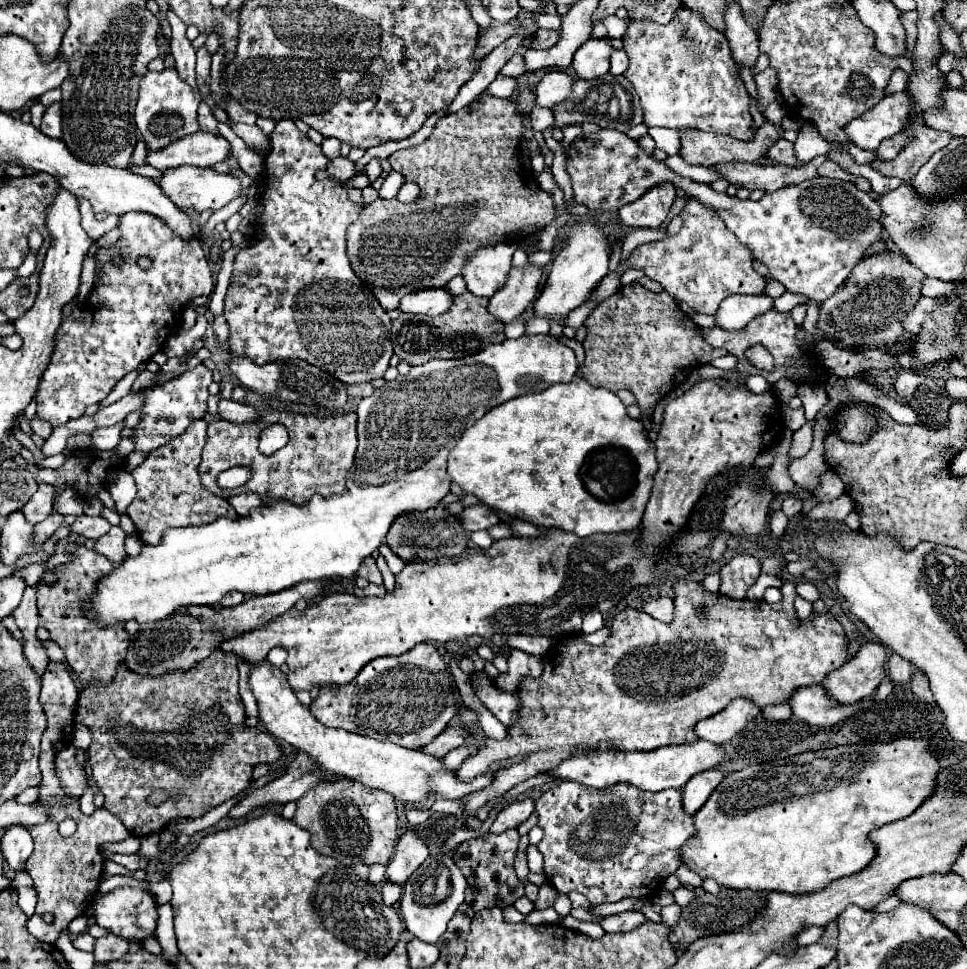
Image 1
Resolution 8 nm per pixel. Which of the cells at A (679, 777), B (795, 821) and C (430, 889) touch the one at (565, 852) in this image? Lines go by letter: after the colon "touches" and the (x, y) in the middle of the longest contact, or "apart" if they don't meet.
A: touches (619, 783)
B: touches (688, 839)
C: apart

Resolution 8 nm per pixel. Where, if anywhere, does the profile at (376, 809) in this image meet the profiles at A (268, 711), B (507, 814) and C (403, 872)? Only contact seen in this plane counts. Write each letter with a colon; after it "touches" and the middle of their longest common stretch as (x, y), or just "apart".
A: touches (371, 788)
B: apart
C: touches (393, 854)

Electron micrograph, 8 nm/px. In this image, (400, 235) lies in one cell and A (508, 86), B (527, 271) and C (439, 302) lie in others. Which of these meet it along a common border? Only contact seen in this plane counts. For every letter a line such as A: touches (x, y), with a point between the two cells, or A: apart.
A: touches (498, 96)
B: apart
C: touches (417, 291)

